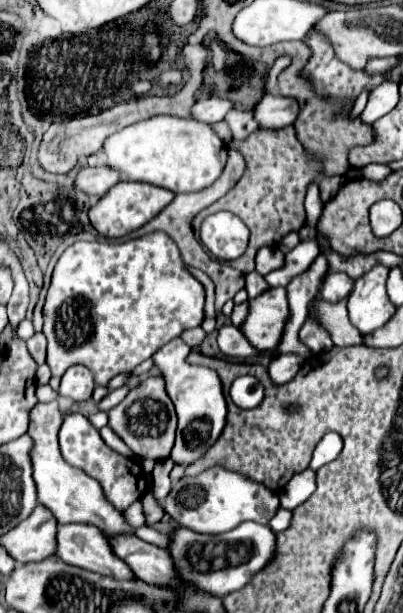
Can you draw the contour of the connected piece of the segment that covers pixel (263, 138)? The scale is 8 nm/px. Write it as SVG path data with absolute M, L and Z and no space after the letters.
M292 124L280 130L262 128L244 142L232 140L230 146L236 146L244 154L248 166L240 182L224 198L214 202L214 206L216 212L228 210L240 216L244 224L248 224L250 228L248 250L238 260L234 260L232 266L242 274L250 274L256 266L254 258L260 248L264 246L276 248L286 234L298 230L298 206L304 206L308 186L320 180L320 162L312 162L312 158L304 154L304 146L296 142L296 130L292 130Z

